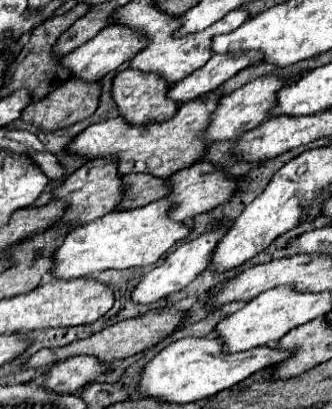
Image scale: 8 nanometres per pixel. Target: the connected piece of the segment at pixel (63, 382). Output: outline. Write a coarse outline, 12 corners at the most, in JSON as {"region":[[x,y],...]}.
{"region":[[90,355],[56,363],[42,385],[60,393],[78,393],[100,375],[108,363]]}

